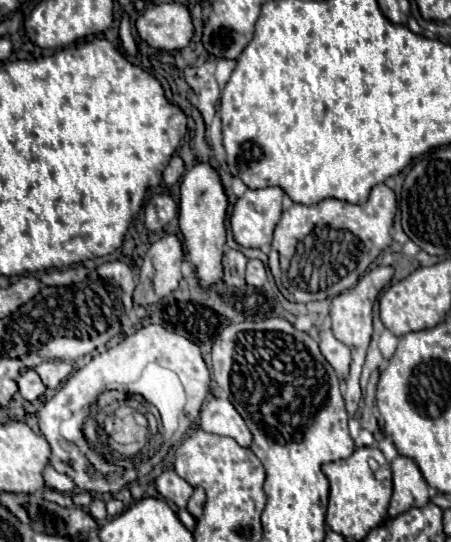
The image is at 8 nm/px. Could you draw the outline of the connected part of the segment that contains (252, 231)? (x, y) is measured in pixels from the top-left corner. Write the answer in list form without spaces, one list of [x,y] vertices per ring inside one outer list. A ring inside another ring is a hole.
[[[276,186],[246,190],[234,204],[230,226],[234,240],[246,248],[260,248],[272,242],[272,232],[282,214],[284,190]]]

